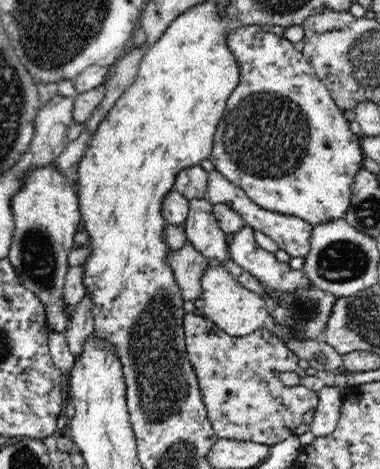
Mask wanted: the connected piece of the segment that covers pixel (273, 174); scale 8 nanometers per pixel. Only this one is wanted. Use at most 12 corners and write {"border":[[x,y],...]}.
{"border":[[225,42],[214,170],[265,210],[344,218],[360,139],[294,43]]}

